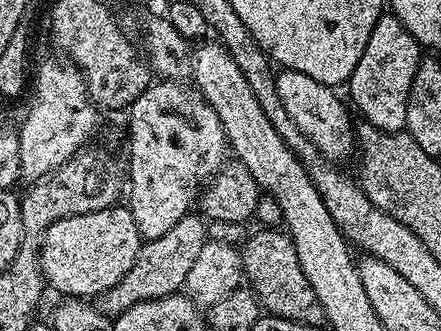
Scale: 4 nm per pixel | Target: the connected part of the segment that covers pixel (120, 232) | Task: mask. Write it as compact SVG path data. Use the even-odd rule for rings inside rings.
M128 207L64 217L48 225L41 238L41 274L50 290L58 289L66 298L96 299L131 271L131 263L135 263L135 255L142 244Z

